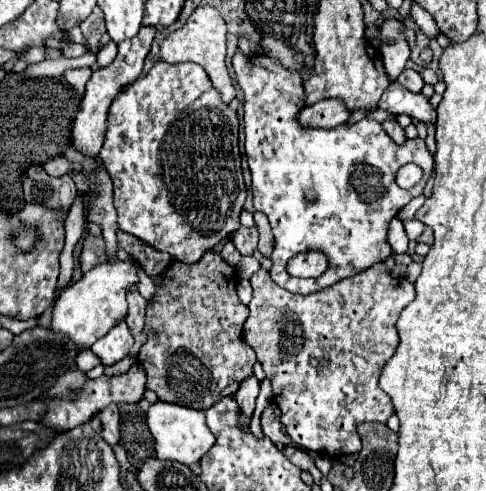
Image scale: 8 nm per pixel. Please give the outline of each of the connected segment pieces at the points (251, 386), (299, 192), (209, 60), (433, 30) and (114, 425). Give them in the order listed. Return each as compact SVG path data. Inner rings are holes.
M255 377L247 379L247 383L243 383L243 387L239 387L237 395L235 395L235 401L239 405L239 411L241 411L241 417L239 417L239 427L247 427L249 425L249 417L255 409L255 399L259 395L259 381Z
M237 51L233 55L233 69L239 87L245 93L245 153L249 157L251 169L251 189L253 189L253 205L255 211L267 215L275 249L271 253L273 267L269 269L271 279L291 291L291 293L317 293L341 279L367 271L375 263L387 259L393 251L387 243L387 227L389 221L405 207L413 197L423 193L423 187L433 171L433 157L423 139L409 139L405 145L397 145L381 127L381 123L373 119L361 119L357 123L339 125L333 129L313 129L303 127L299 123L299 111L305 107L305 91L299 73L283 67L277 59L267 55L245 55ZM415 163L423 169L421 181L411 189L401 189L395 183L395 173L407 165ZM317 249L329 257L329 269L317 279L299 279L287 273L287 261L303 251Z
M201 5L193 11L193 15L179 31L173 31L171 35L165 37L165 41L161 43L161 59L167 63L185 63L185 61L199 63L211 77L213 87L221 93L221 99L225 103L231 103L231 99L235 97L235 87L225 65L225 39L227 39L227 25L221 13L211 5Z
M413 3L411 13L413 13L413 21L415 21L417 27L425 33L427 39L437 39L437 37L439 37L439 29L437 29L433 17L431 17L427 11L423 11L417 3Z
M117 405L107 407L107 411L101 411L89 423L111 447L115 447L119 443L119 409L117 409Z

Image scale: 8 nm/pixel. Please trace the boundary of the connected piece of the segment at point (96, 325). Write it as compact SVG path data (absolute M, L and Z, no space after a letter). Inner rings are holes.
M105 261L103 265L93 267L77 283L59 293L53 307L51 327L79 343L79 347L91 347L91 343L127 317L127 293L139 285L137 271L139 265L129 261Z

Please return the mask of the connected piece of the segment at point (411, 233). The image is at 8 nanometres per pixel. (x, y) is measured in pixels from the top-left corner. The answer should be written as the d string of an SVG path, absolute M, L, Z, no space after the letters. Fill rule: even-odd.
M409 219L403 225L405 225L405 233L407 233L409 239L417 239L423 233L423 229L425 229L425 225L421 221L417 221L417 219Z

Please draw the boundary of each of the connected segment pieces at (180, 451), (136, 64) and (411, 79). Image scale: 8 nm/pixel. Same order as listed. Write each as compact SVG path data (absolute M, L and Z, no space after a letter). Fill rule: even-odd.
M157 401L147 409L145 421L147 421L147 427L149 427L153 439L155 439L155 457L157 459L191 465L191 463L197 463L215 445L215 437L211 435L209 427L205 425L203 411Z
M141 27L139 29L139 35L135 35L135 39L125 39L123 43L119 43L119 51L117 51L117 57L115 61L109 65L109 67L103 67L103 69L97 69L89 83L87 83L87 91L81 99L81 105L79 105L79 111L75 115L75 123L73 123L73 129L71 129L71 145L81 151L83 155L87 157L97 157L99 155L99 149L103 145L103 139L105 139L105 129L107 129L107 111L109 111L109 105L113 101L113 97L129 83L133 83L141 71L143 71L143 61L151 49L151 43L153 43L153 37L155 37L155 27Z
M405 69L397 81L399 81L405 89L409 89L409 91L413 91L413 93L421 93L421 89L423 89L423 85L425 85L423 79L421 79L421 75L419 75L417 71L413 71L413 69Z

